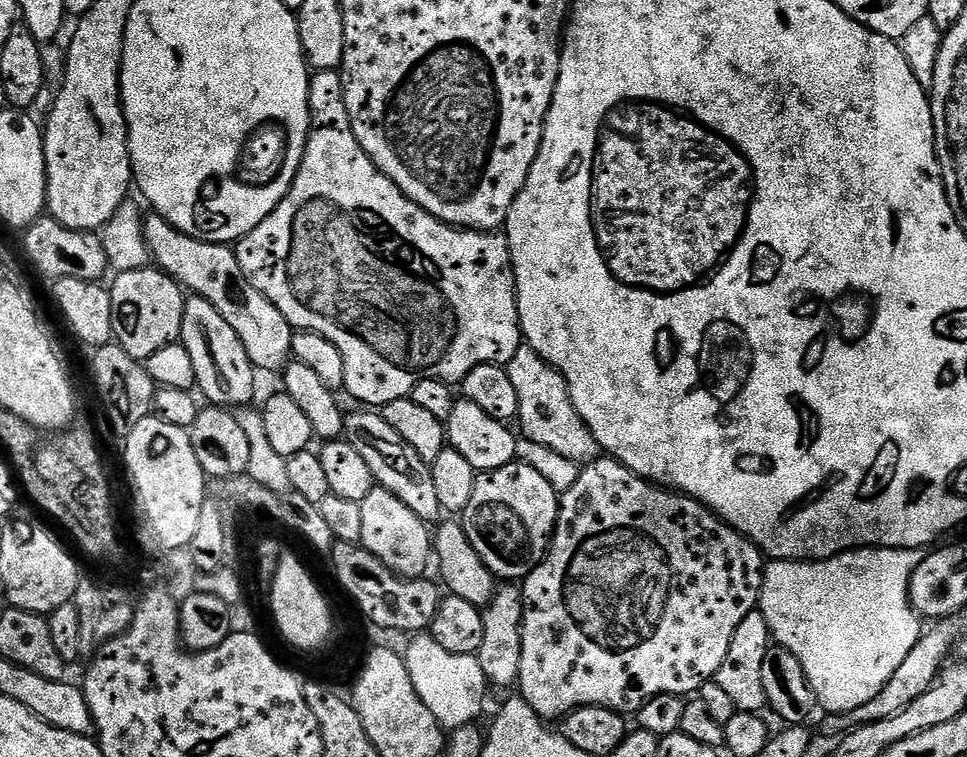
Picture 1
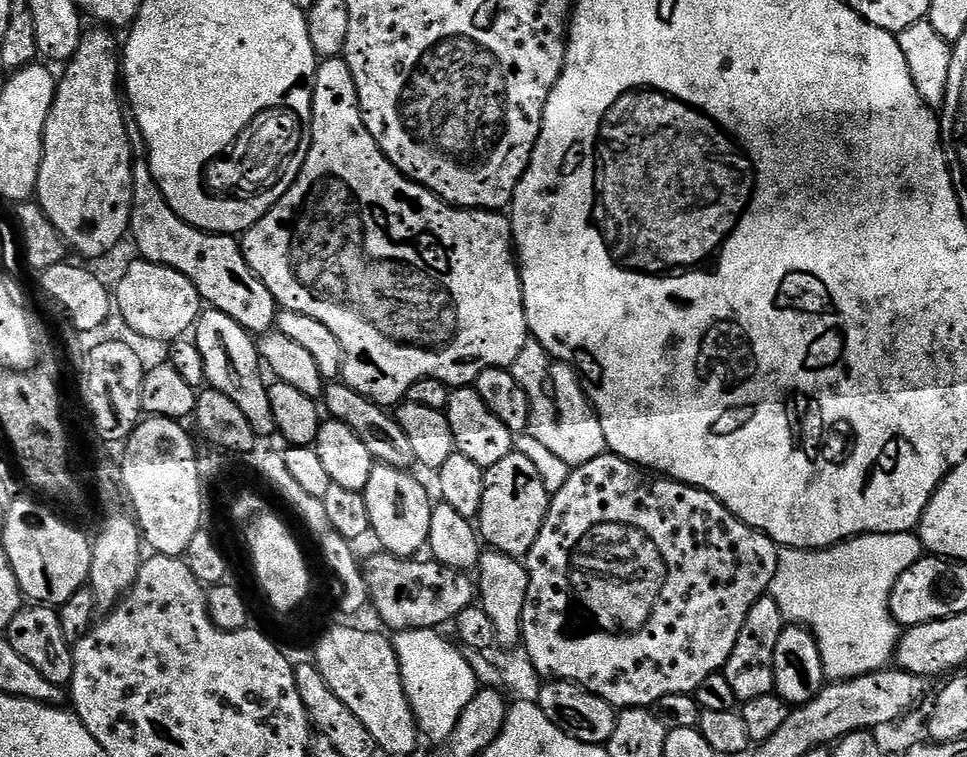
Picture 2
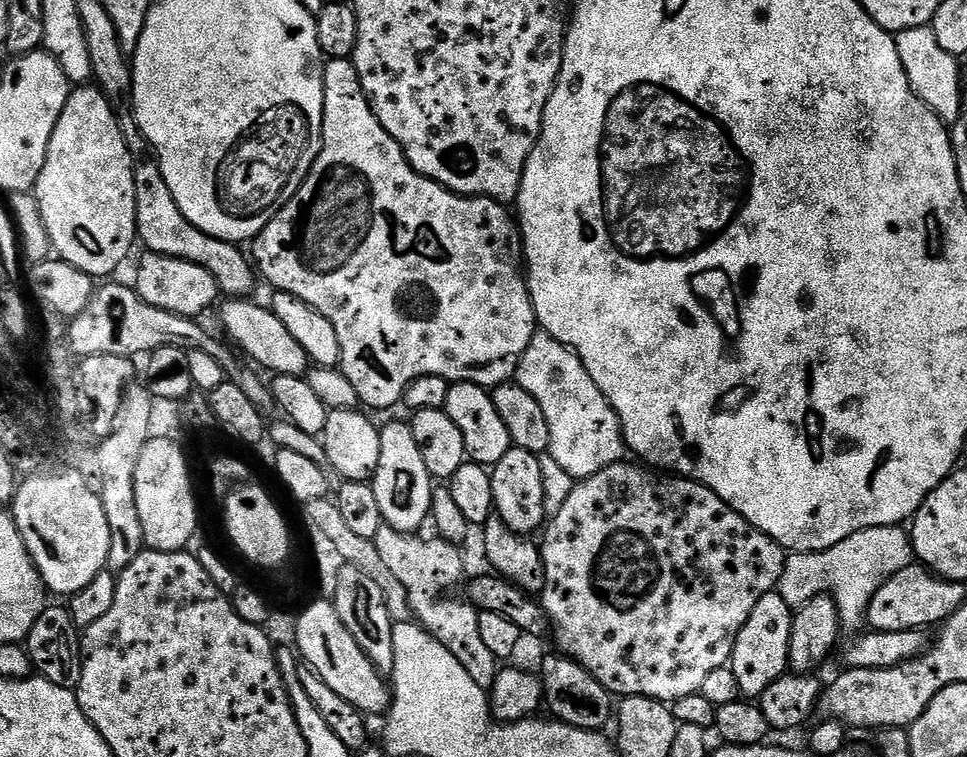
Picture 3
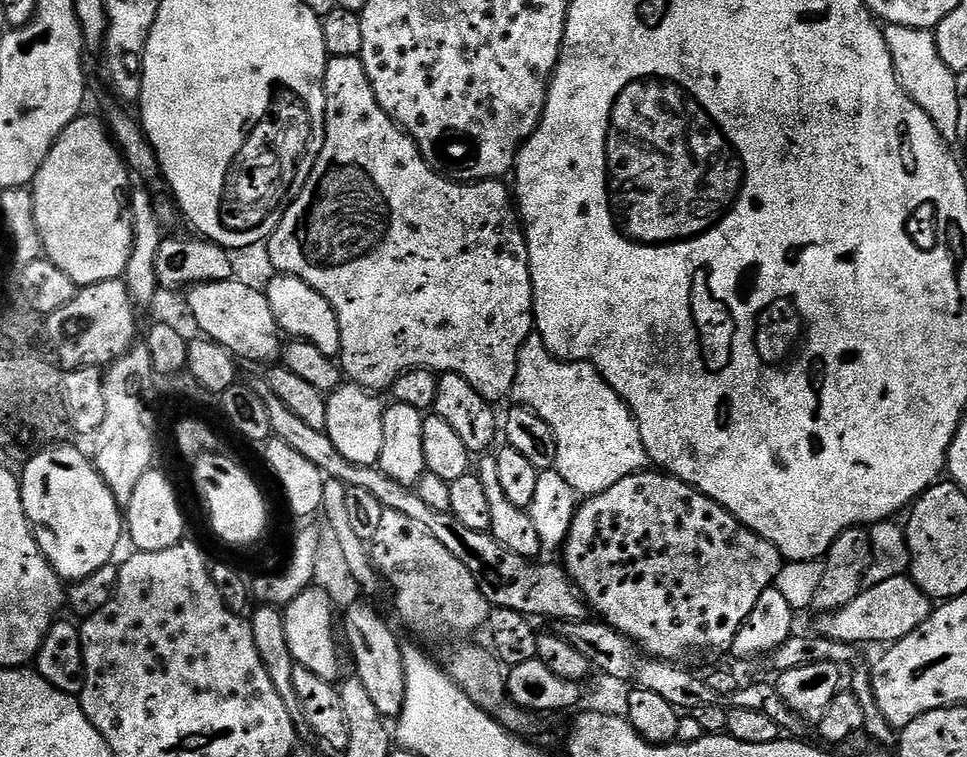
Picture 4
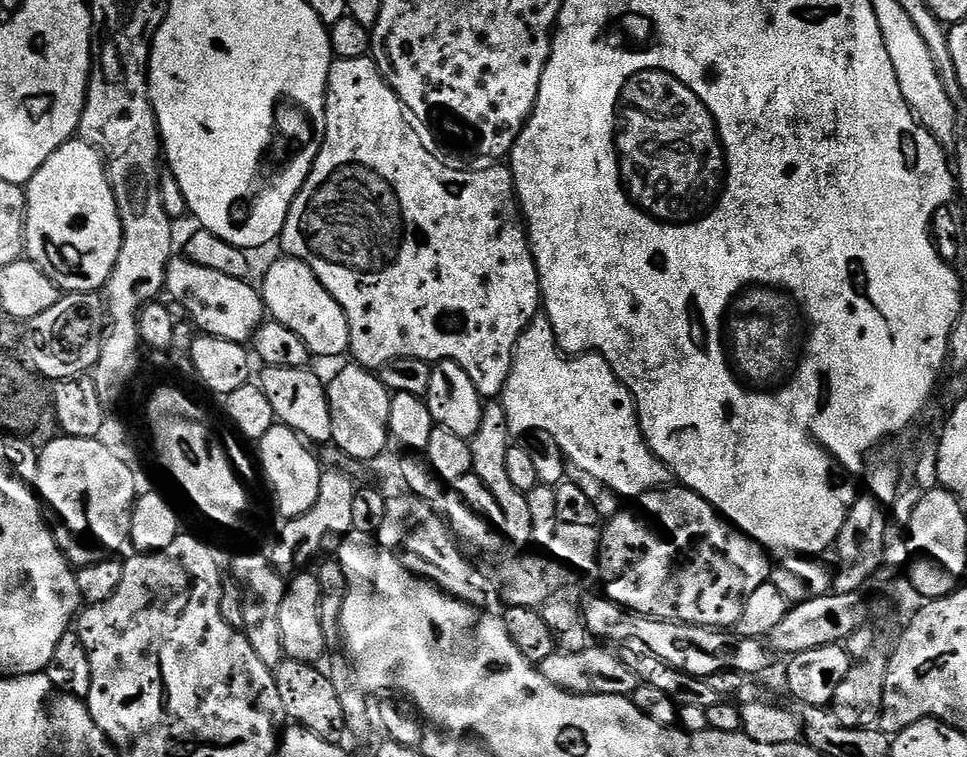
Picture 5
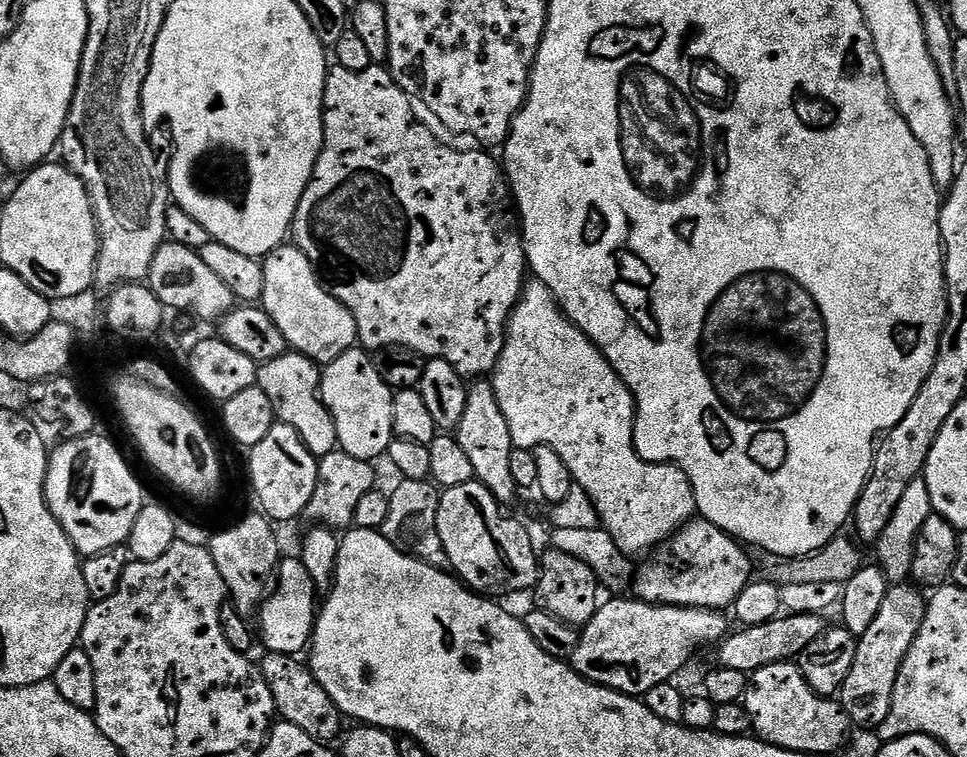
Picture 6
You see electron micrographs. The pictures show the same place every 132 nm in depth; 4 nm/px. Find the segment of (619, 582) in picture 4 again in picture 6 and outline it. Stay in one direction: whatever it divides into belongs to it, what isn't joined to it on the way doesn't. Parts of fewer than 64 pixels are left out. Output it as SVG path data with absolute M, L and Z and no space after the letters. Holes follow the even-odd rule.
M708 519L687 520L677 532L672 533L655 549L656 560L650 561L649 564L639 565L634 577L635 595L642 600L681 606L715 606L722 610L726 608L726 604L735 605L744 587L752 583L754 579L752 560L743 547L747 548L737 537L719 528L718 525L712 524Z

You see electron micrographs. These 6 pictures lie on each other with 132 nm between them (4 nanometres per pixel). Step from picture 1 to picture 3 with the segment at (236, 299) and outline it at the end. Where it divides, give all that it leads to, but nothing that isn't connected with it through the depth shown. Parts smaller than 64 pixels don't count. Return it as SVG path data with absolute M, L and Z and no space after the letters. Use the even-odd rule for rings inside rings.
M148 158L135 165L134 198L136 199L136 234L139 243L149 252L157 252L170 258L178 258L186 262L194 262L202 266L202 270L210 270L214 274L214 282L218 282L221 293L228 298L244 298L249 295L252 283L258 280L254 264L246 255L243 247L231 240L219 240L194 226L178 210L178 202L170 194L170 186L166 186L166 178L162 178L162 170L155 159Z

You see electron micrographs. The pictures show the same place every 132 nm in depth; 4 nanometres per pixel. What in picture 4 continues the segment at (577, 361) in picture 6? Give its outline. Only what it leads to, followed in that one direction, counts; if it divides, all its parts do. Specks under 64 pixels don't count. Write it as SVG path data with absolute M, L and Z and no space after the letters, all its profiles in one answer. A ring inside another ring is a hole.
M538 334L528 336L520 348L511 399L519 407L529 408L534 414L538 414L538 418L542 418L542 422L550 426L558 442L555 469L573 487L577 497L587 498L602 494L602 490L610 490L614 482L622 482L622 478L635 472L643 472L649 467L646 446L642 446L642 434L621 396L606 383L602 374L598 374L594 365L558 360L550 355L544 339Z

